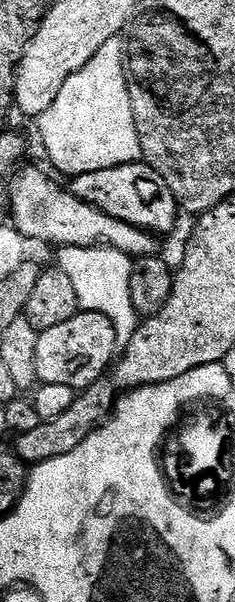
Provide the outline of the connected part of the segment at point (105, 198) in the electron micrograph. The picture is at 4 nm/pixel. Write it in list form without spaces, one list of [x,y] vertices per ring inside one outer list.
[[[143,160],[128,162],[124,166],[114,168],[102,168],[98,172],[78,174],[71,182],[70,193],[75,198],[89,202],[118,220],[129,222],[131,226],[138,226],[157,236],[170,233],[176,226],[176,214],[178,215],[176,193],[172,191],[168,181]]]

